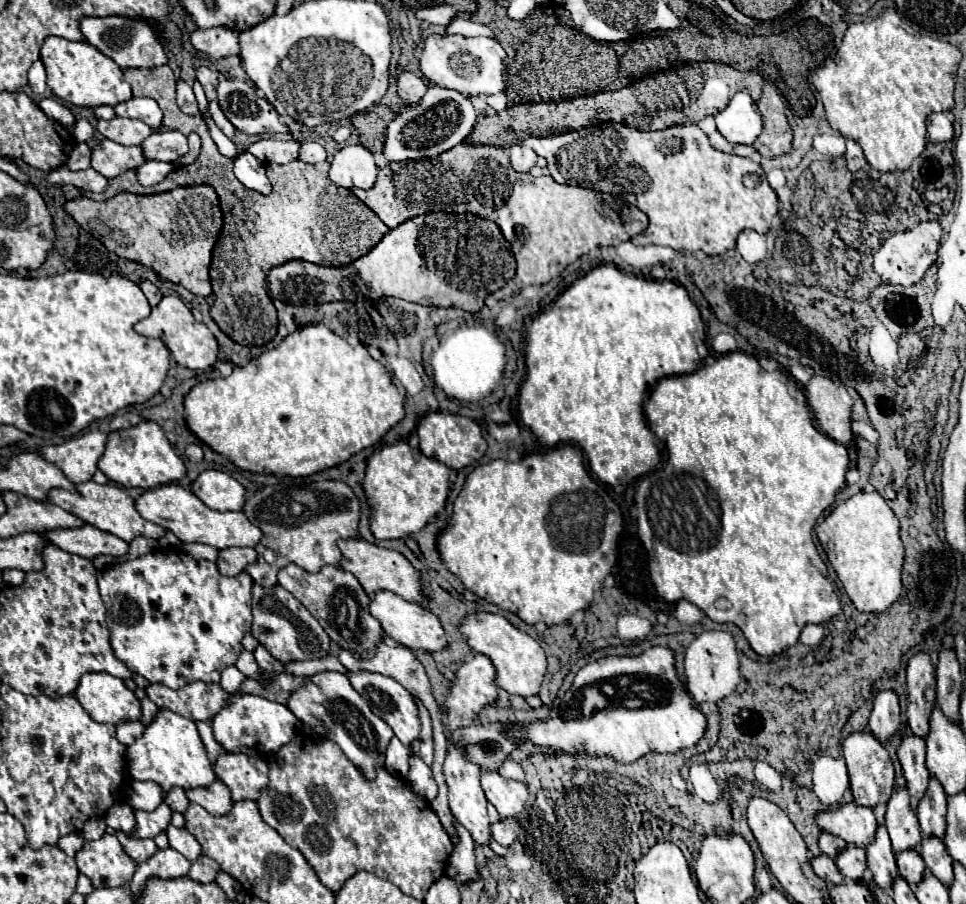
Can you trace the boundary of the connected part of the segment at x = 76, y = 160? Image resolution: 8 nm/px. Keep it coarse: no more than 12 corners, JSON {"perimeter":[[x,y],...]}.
{"perimeter":[[76,144],[68,156],[70,170],[90,168],[88,144]]}

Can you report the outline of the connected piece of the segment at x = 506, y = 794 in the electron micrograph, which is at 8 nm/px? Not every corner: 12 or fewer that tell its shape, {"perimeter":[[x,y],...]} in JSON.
{"perimeter":[[482,772],[482,790],[502,818],[518,816],[526,784]]}

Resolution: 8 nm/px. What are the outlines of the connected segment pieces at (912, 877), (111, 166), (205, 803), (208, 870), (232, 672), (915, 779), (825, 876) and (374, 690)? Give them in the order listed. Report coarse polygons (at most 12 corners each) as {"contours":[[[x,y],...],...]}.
{"contours":[[[916,850],[896,854],[900,876],[918,884],[924,860]],[[102,140],[92,168],[106,178],[146,162],[140,146]],[[222,780],[186,792],[214,816],[234,806]],[[198,856],[188,878],[206,884],[218,874],[218,864],[208,856]],[[236,666],[222,672],[220,686],[236,694],[246,678]],[[906,734],[898,760],[916,812],[930,772],[924,764],[926,742]],[[826,854],[812,860],[812,868],[822,880],[842,884],[834,860]],[[346,672],[402,742],[420,734],[414,696],[384,674]]]}

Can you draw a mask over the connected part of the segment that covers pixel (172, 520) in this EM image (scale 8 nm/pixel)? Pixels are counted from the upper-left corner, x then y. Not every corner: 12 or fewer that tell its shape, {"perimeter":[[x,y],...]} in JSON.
{"perimeter":[[166,484],[136,510],[182,542],[254,548],[262,530],[244,512],[208,508]]}

